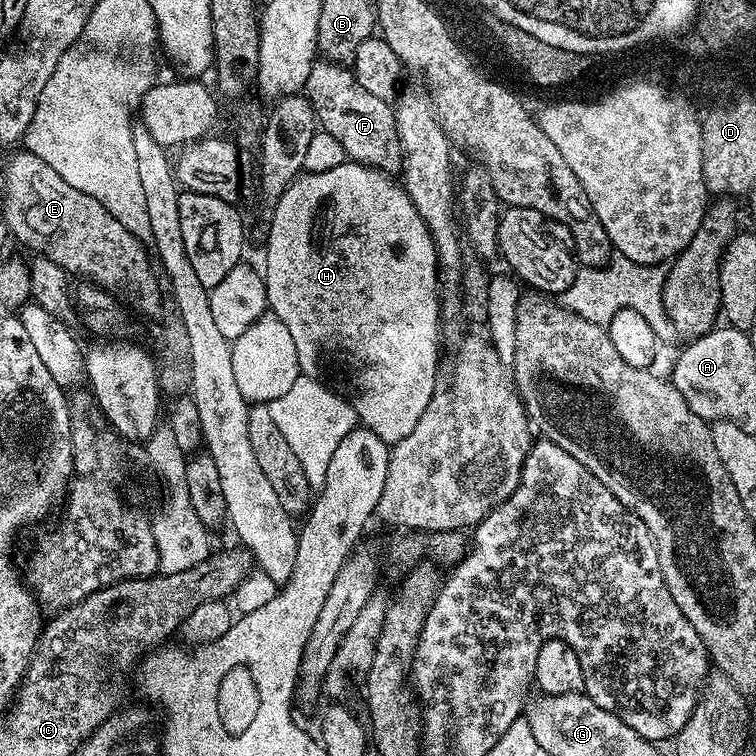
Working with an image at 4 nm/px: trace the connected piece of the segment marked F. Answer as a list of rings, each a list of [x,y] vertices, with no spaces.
[[[320,58],[310,70],[306,95],[312,103],[319,127],[341,143],[349,161],[396,174],[404,163],[393,105],[376,98],[358,82],[351,67]]]

